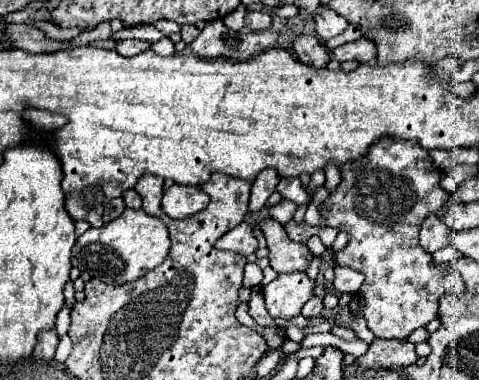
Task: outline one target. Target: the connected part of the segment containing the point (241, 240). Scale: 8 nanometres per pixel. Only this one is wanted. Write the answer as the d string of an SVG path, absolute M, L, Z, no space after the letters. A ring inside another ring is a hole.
M242 222L240 226L232 228L228 234L218 238L214 246L218 250L230 250L230 252L238 252L242 256L248 256L248 254L258 250L258 240L256 240L256 236L252 232L252 226Z

